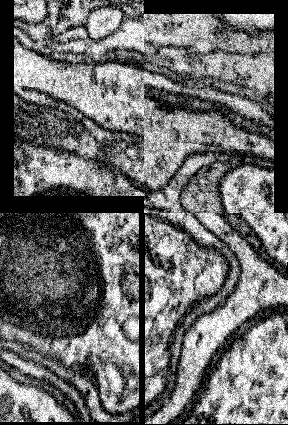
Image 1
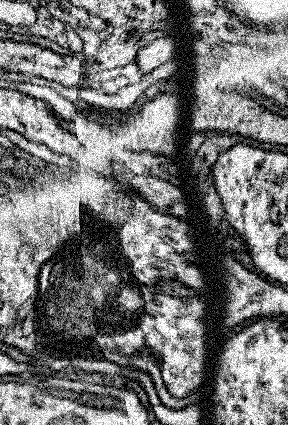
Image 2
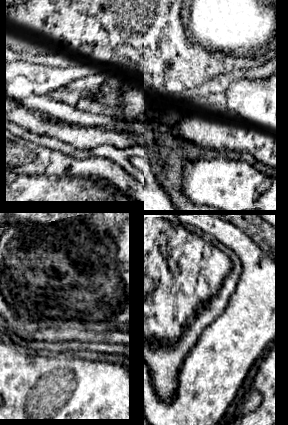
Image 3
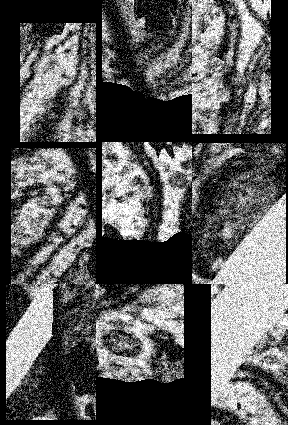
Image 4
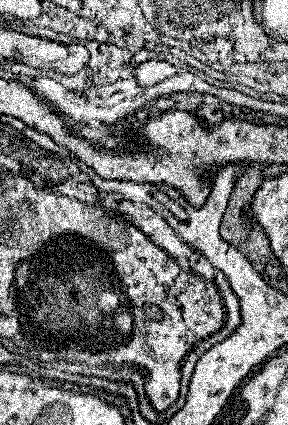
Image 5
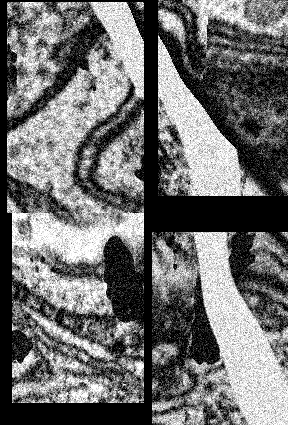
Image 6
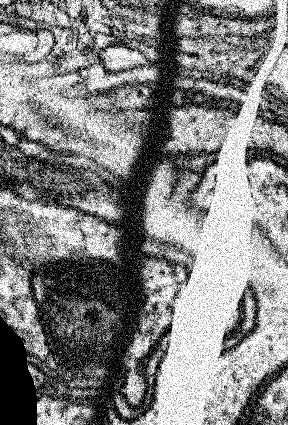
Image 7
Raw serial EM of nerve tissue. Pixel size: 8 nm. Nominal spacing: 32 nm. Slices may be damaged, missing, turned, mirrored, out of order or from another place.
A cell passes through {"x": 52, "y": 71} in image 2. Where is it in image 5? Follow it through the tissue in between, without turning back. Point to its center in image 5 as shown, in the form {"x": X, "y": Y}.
{"x": 0, "y": 45}

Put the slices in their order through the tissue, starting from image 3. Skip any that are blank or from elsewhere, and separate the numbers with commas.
3, 6, 7, 5, 2, 4, 1

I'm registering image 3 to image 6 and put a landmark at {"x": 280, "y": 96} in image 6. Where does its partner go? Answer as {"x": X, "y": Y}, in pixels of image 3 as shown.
{"x": 25, "y": 297}

